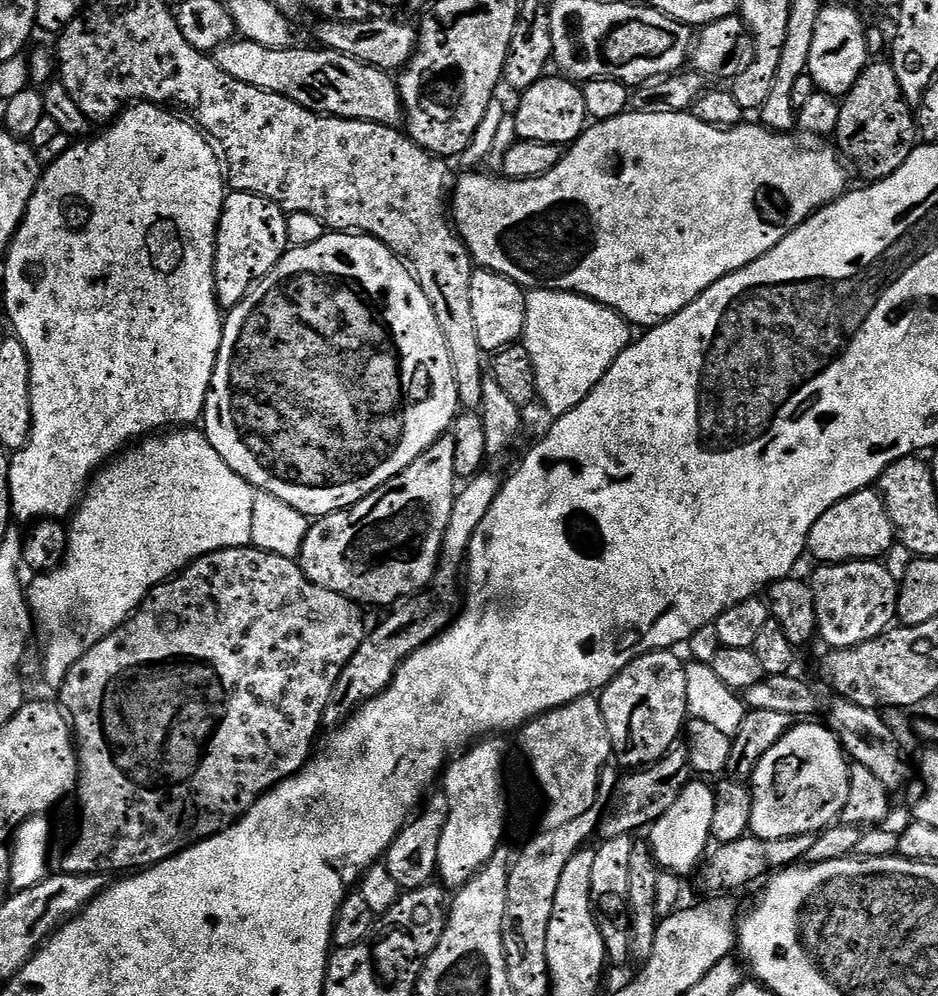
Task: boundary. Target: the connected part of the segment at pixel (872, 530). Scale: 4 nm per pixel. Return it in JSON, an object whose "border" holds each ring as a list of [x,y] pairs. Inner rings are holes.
{"border":[[[875,487],[842,498],[814,526],[808,535],[807,555],[820,560],[821,565],[842,564],[845,560],[876,560],[894,544],[894,529],[884,500]]]}

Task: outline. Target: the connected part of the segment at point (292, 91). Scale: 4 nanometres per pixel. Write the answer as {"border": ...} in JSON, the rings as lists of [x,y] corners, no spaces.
{"border":[[[236,38],[216,49],[214,59],[219,68],[230,74],[230,78],[238,78],[238,82],[246,82],[246,86],[258,86],[267,92],[282,94],[304,108],[320,113],[321,116],[341,116],[344,120],[365,120],[393,126],[399,125],[405,119],[404,103],[400,101],[399,83],[393,77],[391,80],[388,77],[391,75],[385,69],[364,64],[341,52],[331,52],[328,48],[311,47],[293,46],[282,50],[270,50],[270,46],[258,46],[258,42]]]}

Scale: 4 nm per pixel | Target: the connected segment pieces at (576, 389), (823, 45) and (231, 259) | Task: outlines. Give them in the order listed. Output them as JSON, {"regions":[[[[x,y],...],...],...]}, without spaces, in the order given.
{"regions":[[[[537,288],[526,295],[526,322],[522,343],[534,362],[536,395],[552,418],[566,415],[614,366],[618,354],[634,339],[633,325],[615,310],[573,292]]],[[[848,4],[821,7],[818,26],[814,26],[814,42],[810,46],[807,71],[819,91],[825,92],[827,96],[842,98],[852,89],[854,82],[858,82],[858,78],[870,63],[865,27],[866,20]]],[[[229,191],[224,198],[220,229],[216,235],[216,300],[221,309],[237,308],[252,288],[274,266],[290,245],[286,234],[287,215],[273,200],[249,192]]]]}

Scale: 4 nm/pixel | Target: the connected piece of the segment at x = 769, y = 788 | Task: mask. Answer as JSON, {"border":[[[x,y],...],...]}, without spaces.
{"border":[[[800,722],[789,728],[767,748],[750,773],[750,828],[762,840],[819,833],[844,811],[842,786],[850,779],[849,761],[831,729],[812,723],[816,722]]]}

